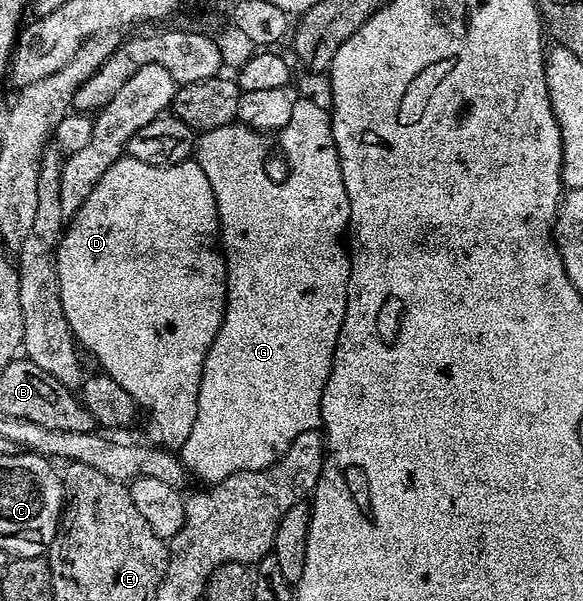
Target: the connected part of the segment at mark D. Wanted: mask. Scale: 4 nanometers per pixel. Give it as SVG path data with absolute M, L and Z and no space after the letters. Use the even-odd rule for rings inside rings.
M121 156L114 165L106 168L102 180L98 180L98 184L77 214L71 215L56 248L56 271L62 312L72 330L73 338L83 349L85 346L96 357L96 362L100 365L97 367L103 373L118 380L118 384L122 384L122 388L130 392L130 396L143 413L145 410L146 413L152 414L152 422L160 433L159 441L167 449L179 452L182 444L186 444L190 428L194 428L194 420L198 416L198 388L202 380L206 352L210 352L210 344L214 344L214 336L218 336L218 328L224 322L224 302L228 299L228 265L224 263L224 251L220 245L220 217L214 200L214 188L210 188L206 172L202 172L202 168L194 160L179 162L173 166L155 166L142 164L142 160Z

